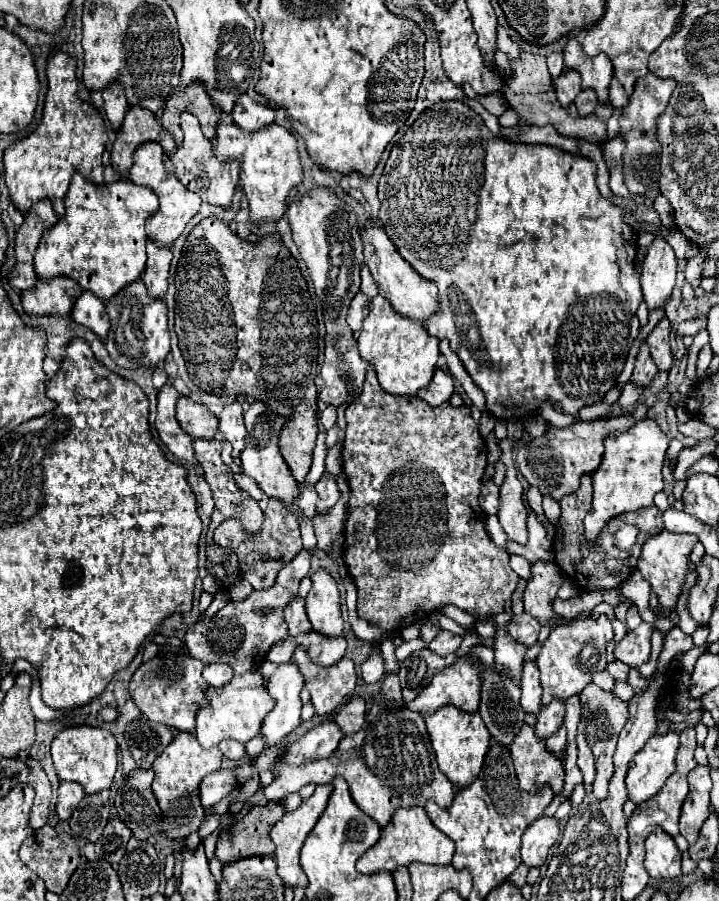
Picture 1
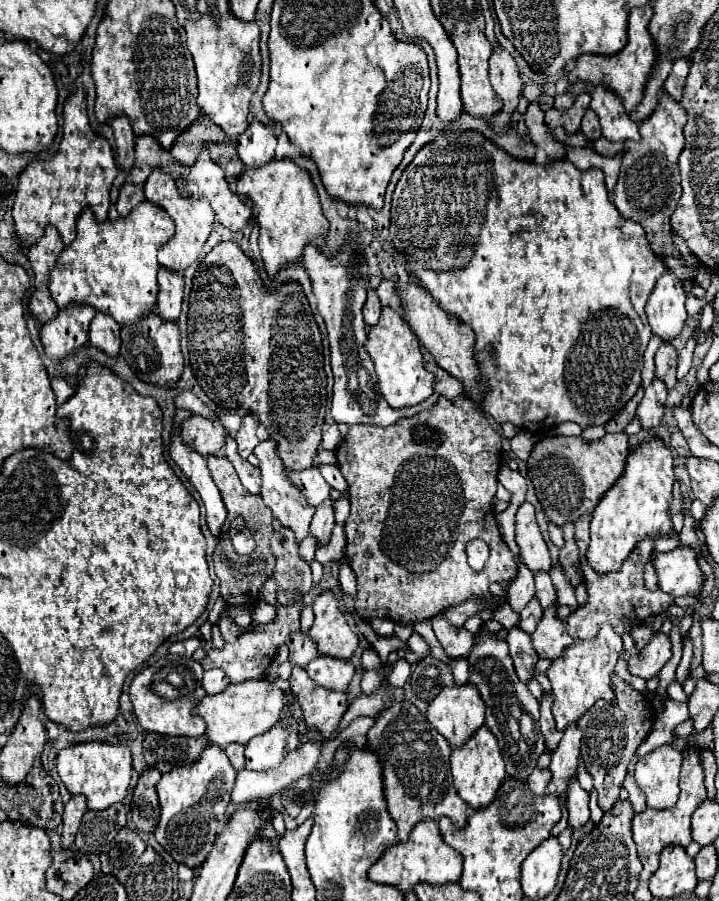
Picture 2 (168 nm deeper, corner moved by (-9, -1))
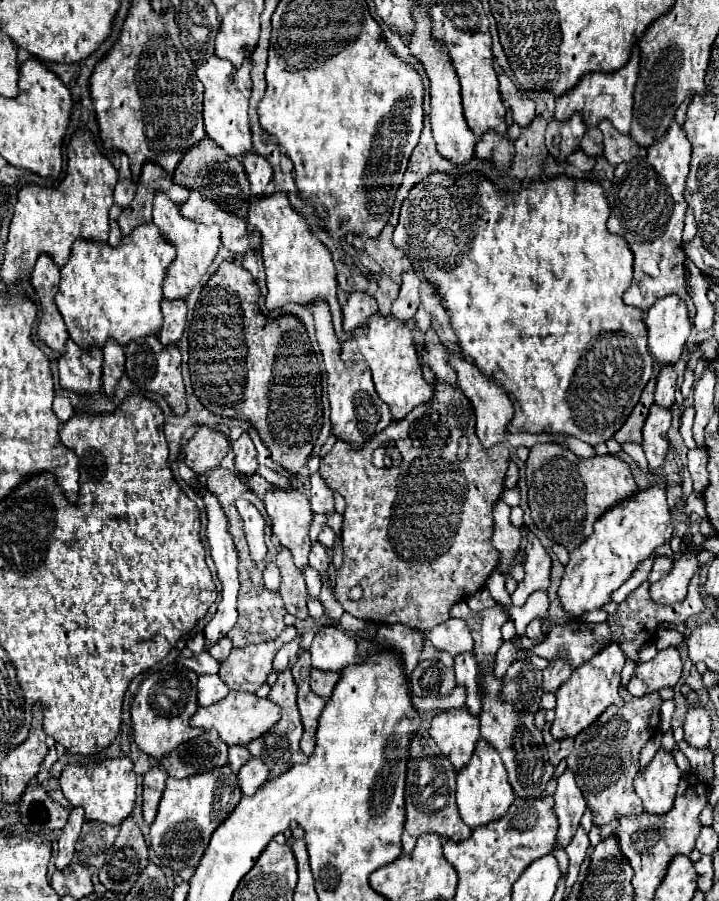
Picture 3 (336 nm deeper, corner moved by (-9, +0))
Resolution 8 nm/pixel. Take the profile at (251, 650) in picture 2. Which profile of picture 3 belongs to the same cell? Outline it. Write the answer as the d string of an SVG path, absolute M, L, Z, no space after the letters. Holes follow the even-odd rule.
M286 626L286 630L274 640L264 644L252 644L246 648L232 648L230 656L220 662L218 676L232 690L256 692L268 678L272 670L272 660L278 648L296 636L296 626Z

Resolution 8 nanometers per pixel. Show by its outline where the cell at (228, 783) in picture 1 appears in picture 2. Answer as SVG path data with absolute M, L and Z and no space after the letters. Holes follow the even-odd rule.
M314 741L298 745L294 751L286 753L282 763L268 771L238 771L232 801L234 803L246 803L258 797L272 797L280 793L284 787L292 785L300 777L312 773L320 759L320 747Z

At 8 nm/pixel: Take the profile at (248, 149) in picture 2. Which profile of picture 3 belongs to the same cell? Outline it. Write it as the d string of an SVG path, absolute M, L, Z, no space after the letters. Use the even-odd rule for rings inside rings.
M246 152L246 154L242 154L242 164L246 168L252 194L262 196L262 192L266 192L268 182L272 180L272 166L270 166L268 158L264 158L256 152Z

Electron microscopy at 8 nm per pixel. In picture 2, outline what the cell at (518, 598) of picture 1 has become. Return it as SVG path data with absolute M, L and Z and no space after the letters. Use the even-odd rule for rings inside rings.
M534 597L534 599L522 609L522 621L520 621L520 627L529 634L533 634L540 619L542 619L542 607L540 607L538 599Z

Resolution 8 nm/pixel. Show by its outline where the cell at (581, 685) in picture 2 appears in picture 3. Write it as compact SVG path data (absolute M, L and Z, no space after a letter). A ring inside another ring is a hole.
M608 642L602 652L594 654L588 662L580 664L572 670L572 676L560 684L556 690L556 718L550 726L550 732L554 738L574 738L582 728L590 726L602 710L606 710L610 704L622 704L622 696L618 692L620 686L620 672L624 668L624 652L618 642Z

